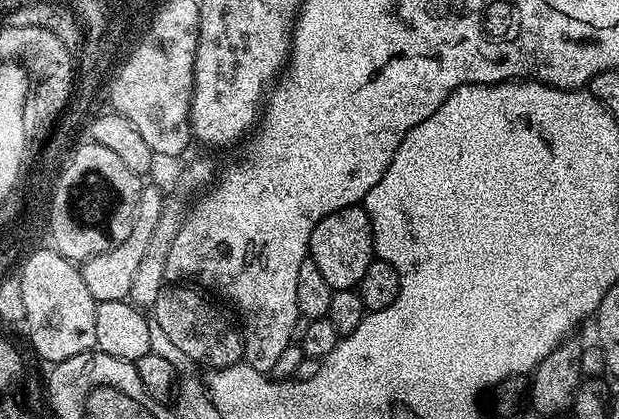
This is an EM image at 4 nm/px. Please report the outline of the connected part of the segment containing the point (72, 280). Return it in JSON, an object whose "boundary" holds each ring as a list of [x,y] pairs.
{"boundary":[[[43,248],[30,254],[18,270],[21,296],[25,302],[25,319],[30,326],[32,347],[38,347],[47,363],[73,359],[73,355],[90,353],[97,343],[95,297],[89,295],[80,266],[67,261],[55,248]]]}

